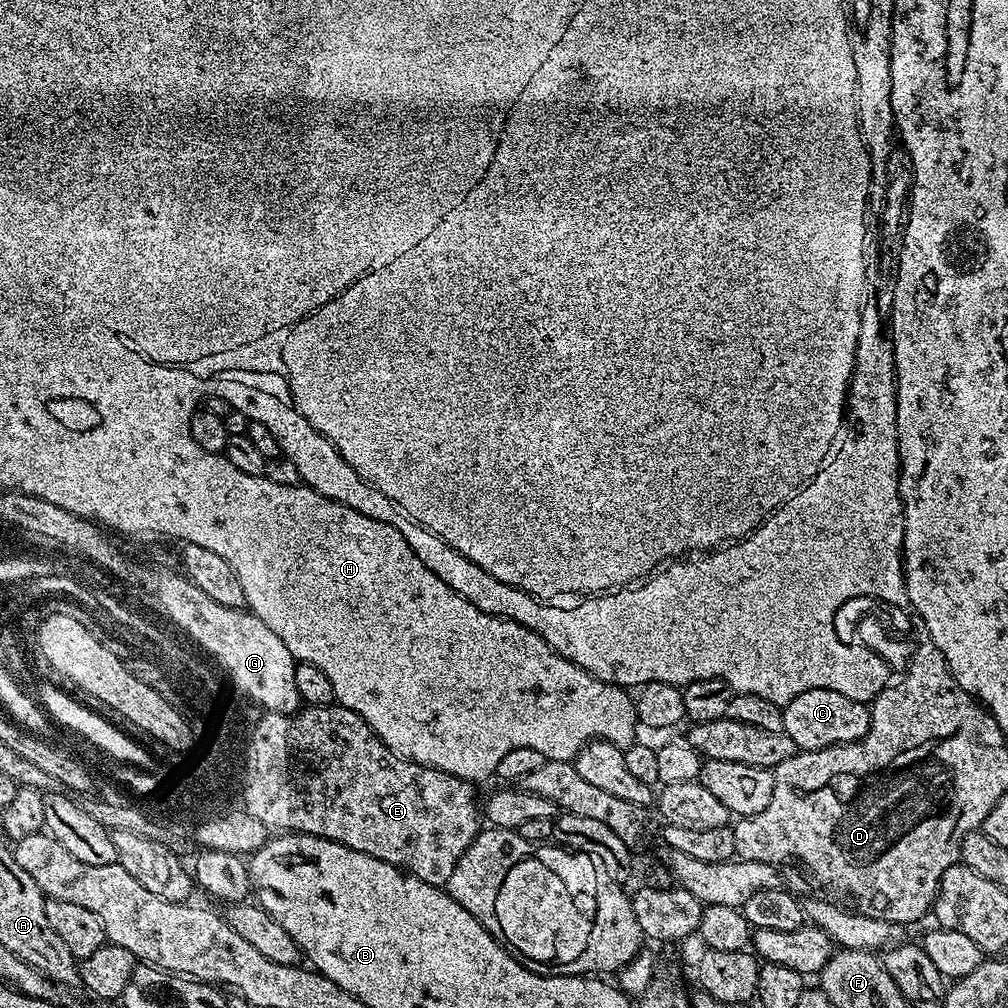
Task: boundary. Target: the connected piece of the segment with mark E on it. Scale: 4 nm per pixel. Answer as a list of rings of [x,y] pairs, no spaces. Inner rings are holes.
[[[333,702],[331,704],[325,704],[323,706],[304,706],[301,707],[301,709],[301,712],[292,712],[289,714],[289,716],[287,716],[287,714],[284,712],[280,712],[281,710],[268,710],[263,713],[264,717],[259,717],[259,719],[256,720],[258,729],[252,743],[251,768],[248,769],[248,783],[246,783],[246,788],[244,789],[244,791],[242,791],[241,794],[238,795],[239,799],[242,801],[243,809],[254,815],[255,818],[265,821],[269,829],[279,830],[284,834],[292,833],[303,834],[305,836],[321,836],[322,838],[326,838],[327,840],[338,842],[339,844],[346,846],[350,850],[358,850],[362,854],[370,854],[374,858],[378,858],[379,860],[386,862],[387,864],[393,864],[393,866],[395,866],[395,868],[399,868],[400,871],[407,872],[409,876],[417,876],[419,880],[426,882],[427,884],[434,884],[437,886],[447,885],[450,874],[454,872],[454,866],[458,862],[458,858],[462,858],[464,851],[466,851],[466,849],[468,849],[470,845],[472,845],[474,838],[482,830],[482,812],[478,807],[478,800],[476,804],[476,792],[474,789],[472,789],[475,788],[473,781],[463,780],[462,778],[458,778],[457,776],[451,776],[450,773],[444,772],[440,768],[428,768],[425,766],[425,764],[416,764],[412,760],[403,760],[401,756],[395,756],[395,754],[392,753],[391,747],[389,747],[389,745],[387,744],[383,744],[382,741],[372,733],[372,727],[368,725],[360,715],[358,715],[354,710],[343,708],[341,704]]]

